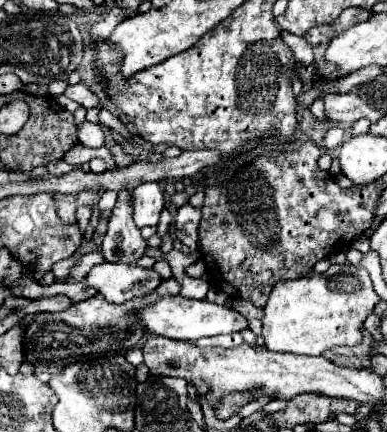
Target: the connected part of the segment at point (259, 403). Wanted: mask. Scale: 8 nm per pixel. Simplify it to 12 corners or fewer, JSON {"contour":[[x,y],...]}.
{"contour":[[262,395],[259,400],[248,403],[241,409],[244,416],[262,410],[267,403],[276,399],[275,395]]}

